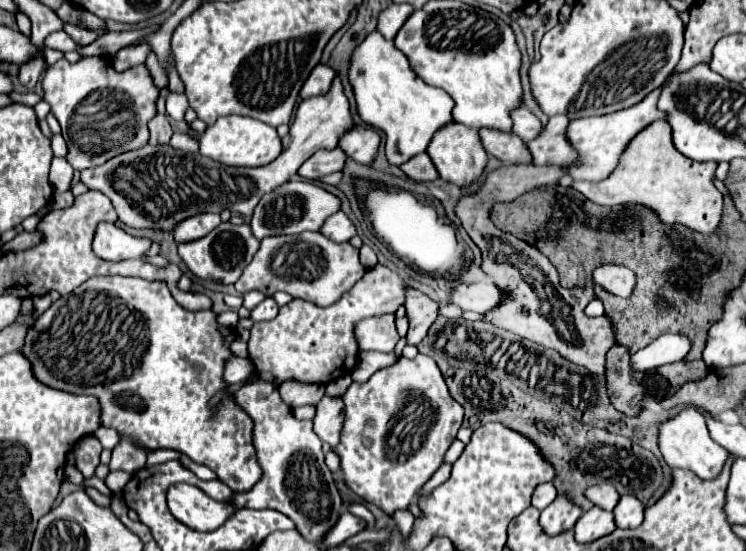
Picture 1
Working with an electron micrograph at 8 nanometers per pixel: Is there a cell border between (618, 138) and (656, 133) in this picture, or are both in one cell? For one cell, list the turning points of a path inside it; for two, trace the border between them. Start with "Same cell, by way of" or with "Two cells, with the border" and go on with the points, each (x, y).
Two cells, with the border (607, 176), (616, 168), (621, 156), (625, 153), (626, 147), (629, 146), (637, 134), (641, 133), (641, 130), (644, 130), (657, 120), (668, 121)

